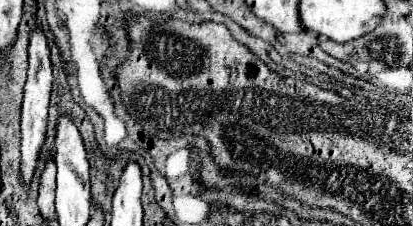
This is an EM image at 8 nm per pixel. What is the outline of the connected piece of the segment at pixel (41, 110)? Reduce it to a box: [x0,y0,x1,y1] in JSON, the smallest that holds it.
[21,26,51,186]

